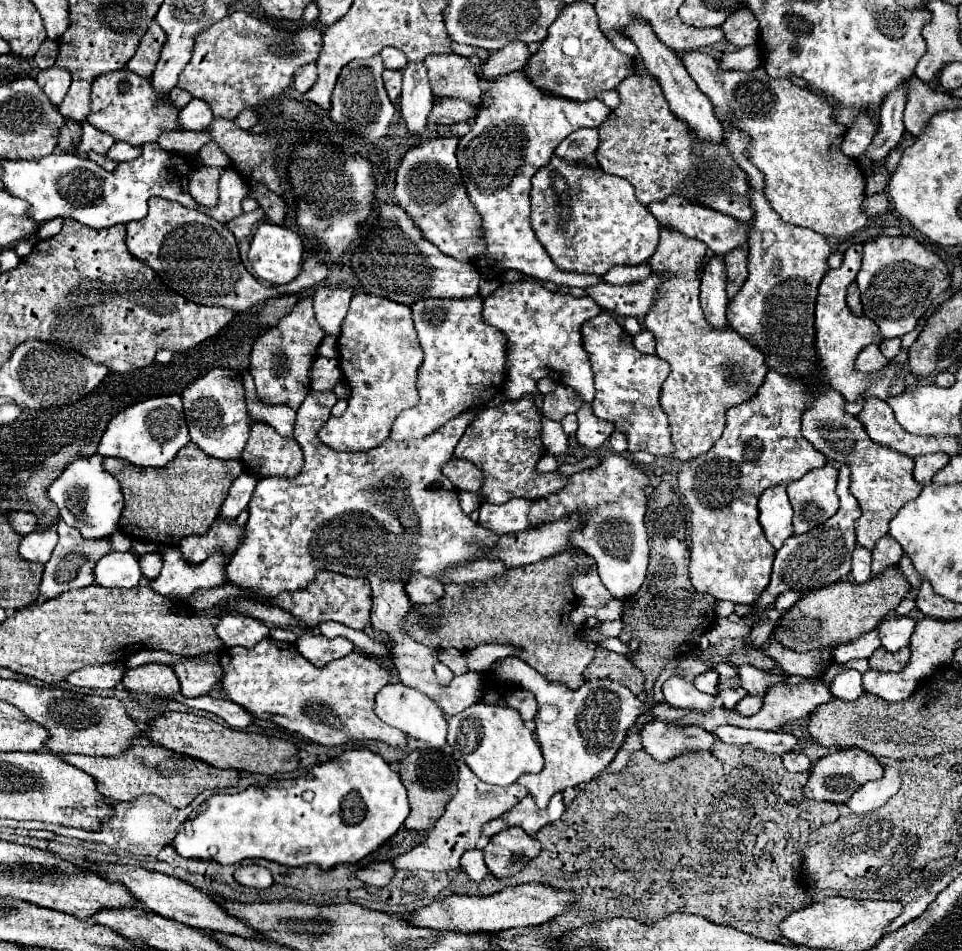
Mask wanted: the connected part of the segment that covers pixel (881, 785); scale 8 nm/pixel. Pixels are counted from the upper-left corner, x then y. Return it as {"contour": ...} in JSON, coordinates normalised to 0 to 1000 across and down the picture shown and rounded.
{"contour":[[[920,805],[920,814],[916,820],[910,820],[905,824],[897,824],[880,843],[878,848],[883,850],[885,856],[895,858],[901,856],[914,848],[918,848],[937,826],[935,820],[935,810]]]}

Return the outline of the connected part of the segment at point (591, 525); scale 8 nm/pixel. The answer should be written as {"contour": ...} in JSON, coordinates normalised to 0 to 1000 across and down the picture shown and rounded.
{"contour":[[[633,477],[621,492],[596,498],[591,509],[577,519],[571,519],[562,526],[540,526],[533,524],[521,532],[502,528],[498,551],[517,564],[537,562],[552,555],[560,555],[564,551],[573,551],[583,547],[585,543],[610,540],[610,549],[593,564],[594,571],[602,578],[610,580],[621,589],[623,606],[629,618],[641,629],[650,631],[662,623],[662,618],[670,610],[673,591],[675,591],[675,574],[673,574],[673,555],[670,555],[670,538],[673,538],[673,519],[675,501],[656,488],[654,482],[646,477]]]}

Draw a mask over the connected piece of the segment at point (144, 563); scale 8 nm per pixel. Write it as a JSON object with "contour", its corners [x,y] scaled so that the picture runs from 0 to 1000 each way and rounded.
{"contour":[[[161,580],[161,583],[151,583],[151,585],[144,587],[144,591],[147,591],[147,601],[149,601],[151,608],[159,610],[159,608],[165,606],[167,595],[169,595],[169,587],[167,587],[165,580]]]}

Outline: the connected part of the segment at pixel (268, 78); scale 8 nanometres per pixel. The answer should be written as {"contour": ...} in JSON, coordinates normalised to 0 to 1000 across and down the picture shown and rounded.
{"contour":[[[240,13],[205,38],[201,61],[184,90],[219,109],[223,124],[242,126],[255,114],[290,103],[300,93],[307,74],[332,61],[334,46],[334,27],[315,27],[305,34],[305,29],[290,29],[255,13]]]}

